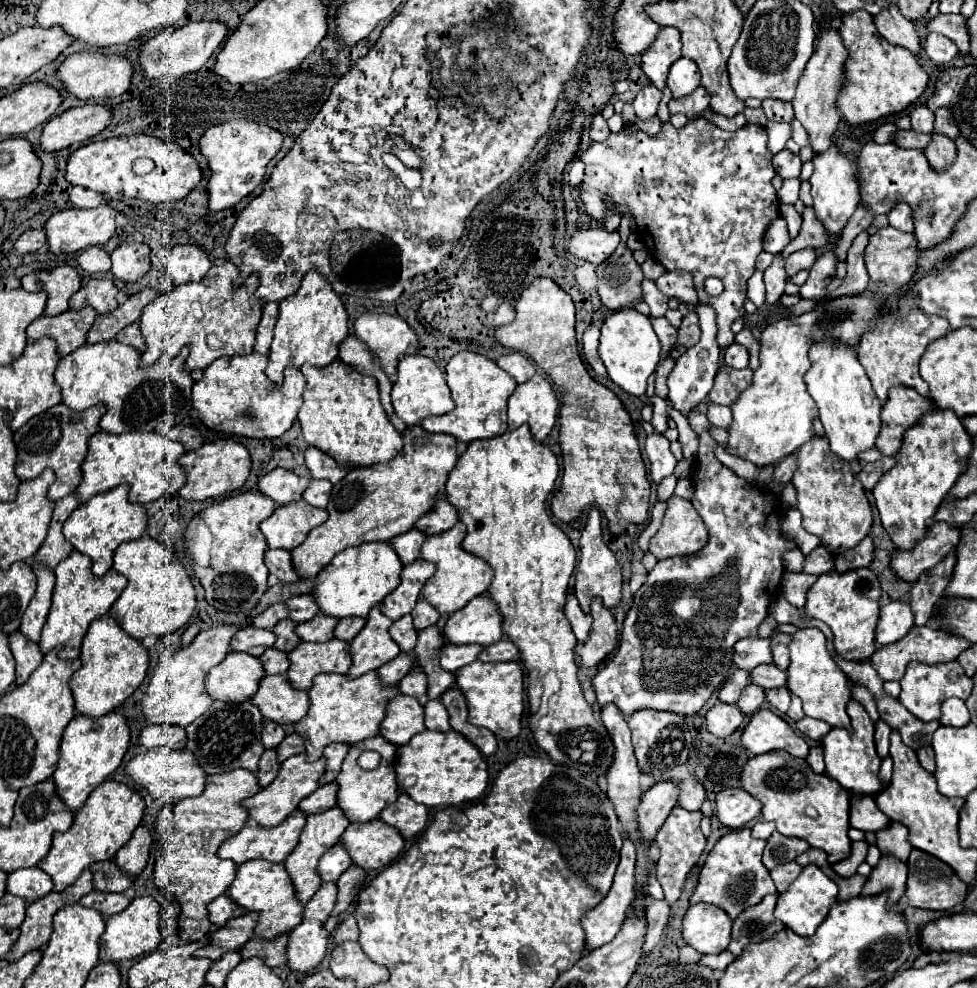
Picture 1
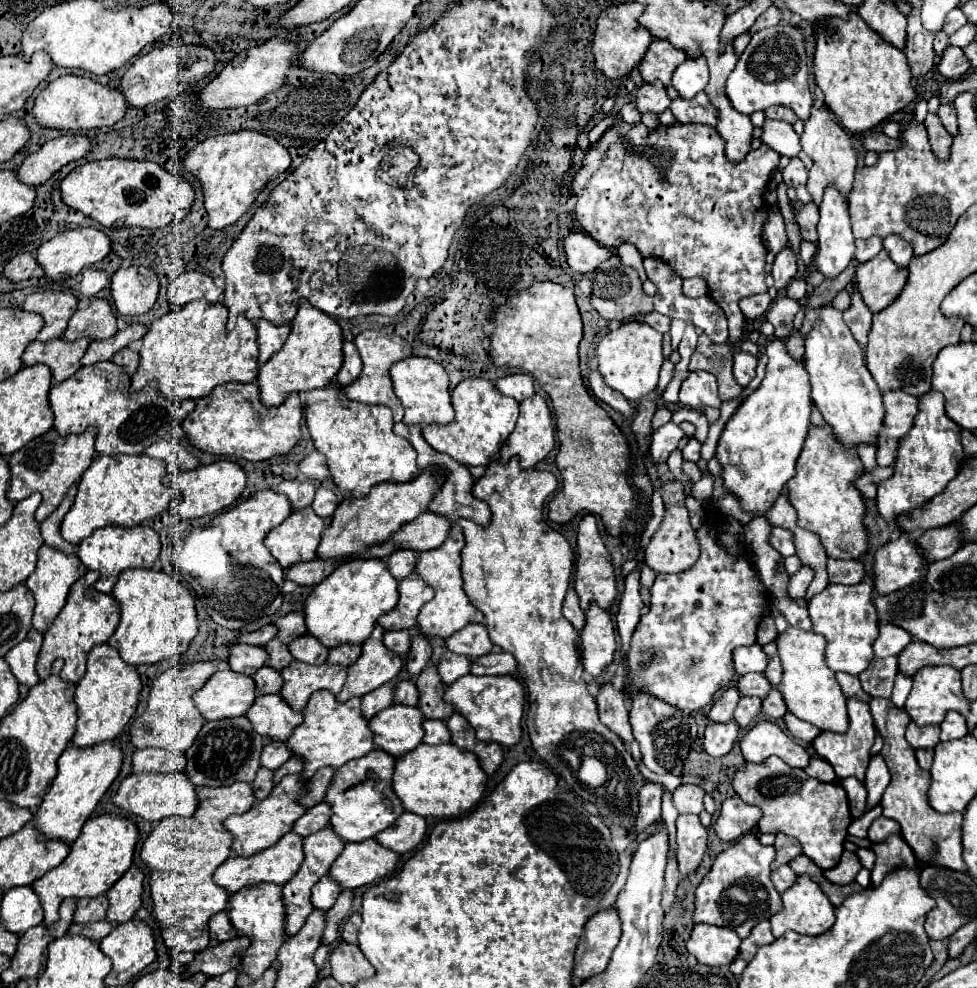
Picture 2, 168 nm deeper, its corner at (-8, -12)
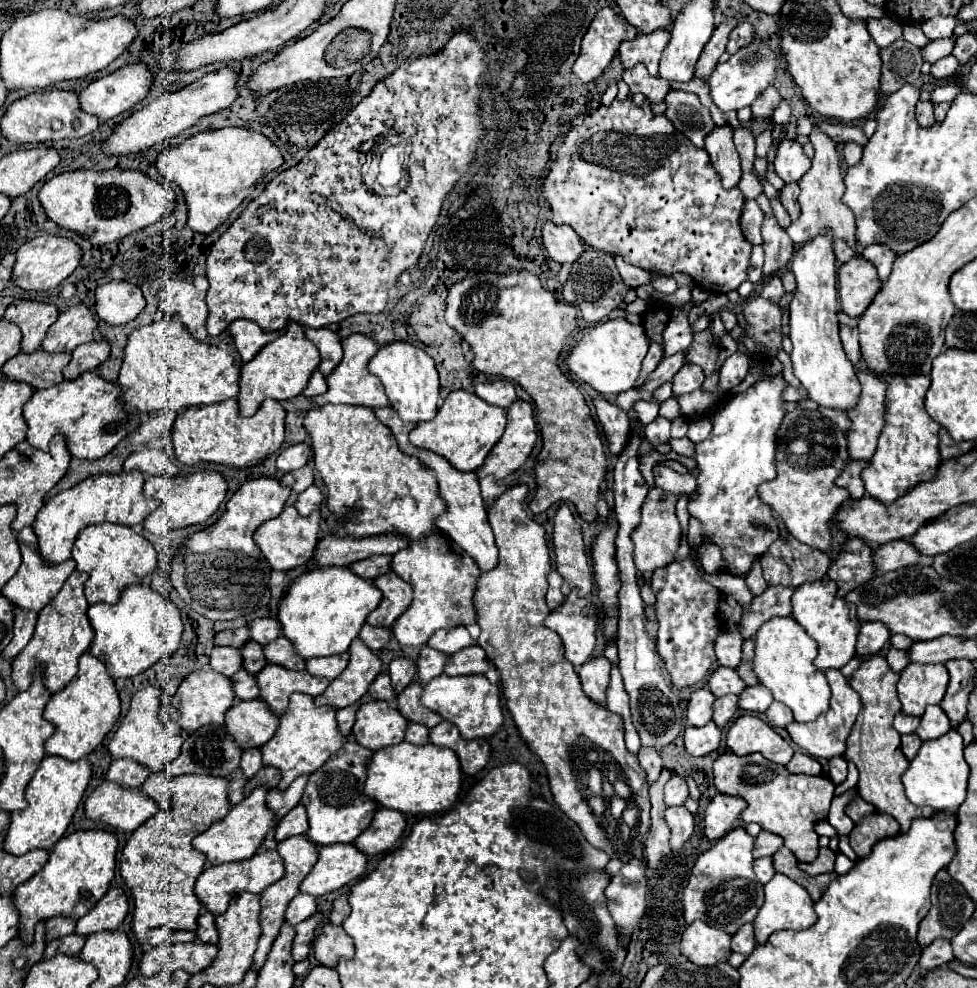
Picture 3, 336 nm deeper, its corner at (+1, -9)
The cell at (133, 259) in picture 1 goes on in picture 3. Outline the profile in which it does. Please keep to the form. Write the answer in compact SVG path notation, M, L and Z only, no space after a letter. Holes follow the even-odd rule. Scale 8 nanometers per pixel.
M107 282L97 288L97 316L111 326L121 326L135 320L143 308L145 298L131 282Z

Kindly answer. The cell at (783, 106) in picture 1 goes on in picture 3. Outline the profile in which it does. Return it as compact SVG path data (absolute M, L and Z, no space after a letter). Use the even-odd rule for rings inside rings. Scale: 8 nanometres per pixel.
M773 86L771 88L765 88L757 96L755 104L751 104L751 112L753 112L755 118L767 118L767 116L773 114L773 110L777 108L779 102L781 102L781 94Z

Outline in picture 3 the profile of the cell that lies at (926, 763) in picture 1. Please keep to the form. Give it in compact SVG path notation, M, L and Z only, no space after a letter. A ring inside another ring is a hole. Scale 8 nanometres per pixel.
M903 734L901 736L901 750L907 760L913 760L913 756L917 754L919 748L921 748L921 740L917 734Z

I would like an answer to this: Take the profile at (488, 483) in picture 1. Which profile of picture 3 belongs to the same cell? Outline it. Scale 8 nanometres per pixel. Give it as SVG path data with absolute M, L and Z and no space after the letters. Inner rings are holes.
M515 486L505 490L499 500L489 506L489 524L493 528L495 540L497 540L497 548L499 548L499 564L495 570L483 572L477 580L477 590L473 596L475 602L475 610L477 610L477 624L481 626L481 636L479 636L479 646L487 652L487 658L495 664L495 668L501 674L501 686L503 686L503 696L505 696L505 704L523 736L523 740L529 744L529 748L541 758L541 762L545 764L545 770L549 774L549 786L551 786L551 794L555 804L561 808L561 812L571 818L583 832L583 836L587 838L587 842L603 852L607 852L609 858L619 858L623 864L637 858L643 860L643 836L649 832L651 828L651 818L649 818L649 794L647 794L647 778L643 768L639 766L639 760L633 752L627 750L625 740L623 740L623 718L619 714L613 714L607 708L599 708L581 688L579 684L579 676L575 672L575 668L567 662L567 658L563 656L563 646L559 640L559 634L555 634L553 630L547 630L543 626L543 620L547 618L547 614L551 612L545 604L545 592L547 592L547 574L551 570L551 558L549 558L549 548L545 542L545 530L543 526L539 526L535 520L531 520L525 510L523 510L523 500L527 496L527 486ZM581 744L585 744L587 748L583 750L603 750L609 752L613 756L613 760L619 764L631 792L633 792L633 802L639 808L639 818L637 824L633 828L629 828L627 834L627 826L623 832L623 824L619 826L619 836L609 836L605 834L603 826L597 824L593 810L589 808L589 804L585 802L583 794L579 794L579 788L575 786L575 774L571 774L571 754L575 752L575 748L579 748Z

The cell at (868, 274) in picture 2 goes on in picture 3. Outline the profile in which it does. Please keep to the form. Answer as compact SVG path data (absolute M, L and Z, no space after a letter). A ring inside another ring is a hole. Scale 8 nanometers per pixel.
M851 258L839 268L839 300L841 312L857 318L871 304L879 292L881 282L877 280L875 266L865 258Z

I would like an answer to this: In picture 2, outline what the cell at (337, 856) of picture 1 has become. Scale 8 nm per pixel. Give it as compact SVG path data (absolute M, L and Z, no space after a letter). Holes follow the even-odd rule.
M324 875L324 877L312 887L312 905L314 905L316 909L328 911L328 909L336 903L336 899L338 899L340 893L342 893L342 887L340 887L334 879L330 879L330 875Z

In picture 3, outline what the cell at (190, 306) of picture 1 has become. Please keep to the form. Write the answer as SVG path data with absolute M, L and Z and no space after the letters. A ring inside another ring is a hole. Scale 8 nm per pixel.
M163 318L161 322L153 322L131 332L129 342L123 354L123 366L119 372L119 388L125 392L127 410L137 410L143 414L159 412L159 410L185 410L189 406L203 406L215 404L229 398L235 398L239 392L239 370L241 370L241 357L235 350L233 339L227 336L219 346L211 346L205 342L197 342L189 330L179 322L179 318Z

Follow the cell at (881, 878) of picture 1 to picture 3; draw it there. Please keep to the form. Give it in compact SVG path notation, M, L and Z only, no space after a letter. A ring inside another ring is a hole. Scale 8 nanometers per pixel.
M873 812L871 816L867 816L867 820L859 820L859 824L853 828L849 836L849 844L857 854L857 858L863 858L863 856L869 856L877 840L891 838L897 834L899 834L899 824L893 816Z

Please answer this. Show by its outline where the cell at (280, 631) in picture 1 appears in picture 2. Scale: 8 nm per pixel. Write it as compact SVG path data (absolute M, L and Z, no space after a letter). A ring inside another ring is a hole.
M272 639L268 645L266 645L266 651L270 655L268 659L268 665L276 667L278 671L282 671L284 667L288 667L294 659L292 659L292 653L288 651L288 645L286 643L280 643L280 639Z

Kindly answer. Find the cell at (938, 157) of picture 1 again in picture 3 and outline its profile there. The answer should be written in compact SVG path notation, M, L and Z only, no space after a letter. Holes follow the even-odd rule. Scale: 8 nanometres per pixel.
M923 100L917 102L917 122L919 122L923 128L935 124L935 118L933 118L933 104L931 104L931 102L923 102Z

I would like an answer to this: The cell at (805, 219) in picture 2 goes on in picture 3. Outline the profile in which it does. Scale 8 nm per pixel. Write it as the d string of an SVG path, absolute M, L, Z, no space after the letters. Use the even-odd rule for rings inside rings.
M795 182L795 184L785 184L785 186L779 190L779 200L781 200L781 204L787 208L791 220L797 220L799 214L801 214L801 208L799 208L799 202L797 202L799 192L801 192L801 188L799 188L797 182Z

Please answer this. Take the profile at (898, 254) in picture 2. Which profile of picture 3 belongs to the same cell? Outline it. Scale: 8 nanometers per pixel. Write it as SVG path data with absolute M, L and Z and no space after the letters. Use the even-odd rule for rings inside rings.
M871 244L863 248L863 258L869 260L877 268L877 278L879 282L885 282L891 274L891 264L895 260L895 252L891 252L883 244Z

